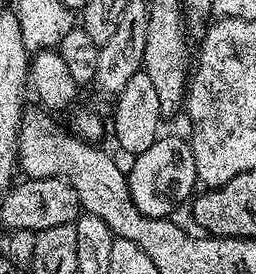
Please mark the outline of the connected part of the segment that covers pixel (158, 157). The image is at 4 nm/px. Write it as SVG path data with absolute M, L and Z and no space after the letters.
M160 136L144 153L134 156L132 163L127 171L130 196L150 219L172 216L175 207L192 196L198 182L192 147L186 138Z

